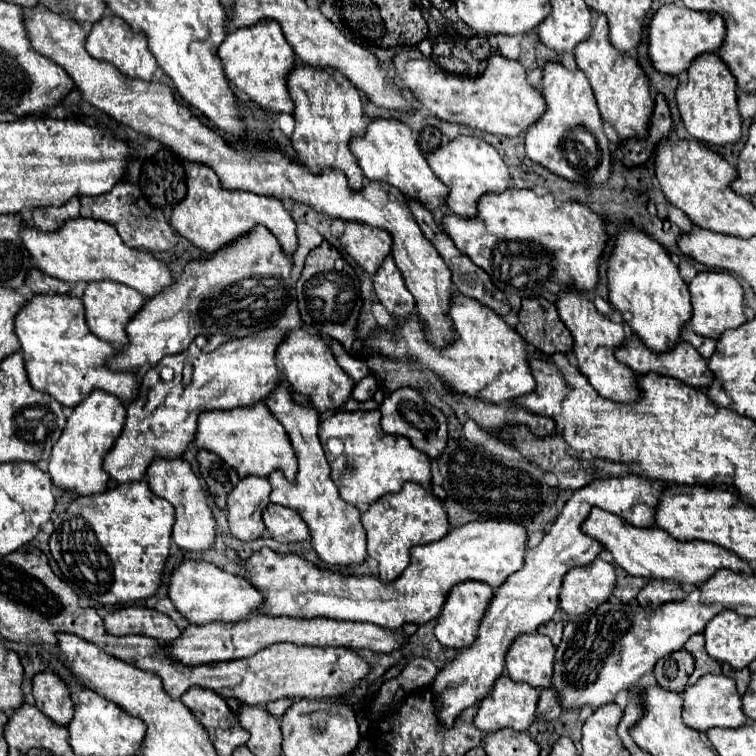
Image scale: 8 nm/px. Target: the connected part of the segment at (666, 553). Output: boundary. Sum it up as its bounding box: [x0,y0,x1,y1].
[582,508,754,586]

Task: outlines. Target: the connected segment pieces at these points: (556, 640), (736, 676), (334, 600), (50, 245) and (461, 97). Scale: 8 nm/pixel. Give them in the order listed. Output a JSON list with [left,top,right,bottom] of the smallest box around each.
[[538,620,564,646],[722,664,750,694],[244,520,528,630],[22,218,174,298],[394,52,546,138]]

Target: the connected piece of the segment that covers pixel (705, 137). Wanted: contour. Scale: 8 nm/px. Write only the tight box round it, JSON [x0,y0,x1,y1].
[676,54,742,146]

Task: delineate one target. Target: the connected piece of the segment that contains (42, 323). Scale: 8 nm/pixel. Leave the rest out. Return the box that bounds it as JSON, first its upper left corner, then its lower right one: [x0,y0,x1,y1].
[16,294,138,408]

